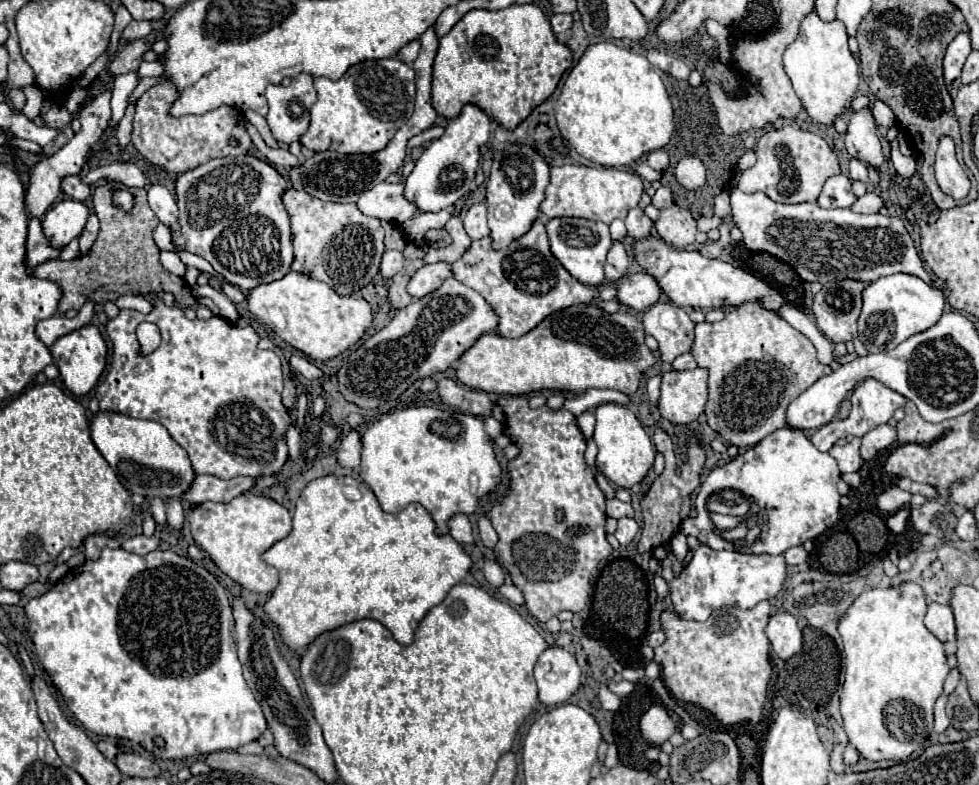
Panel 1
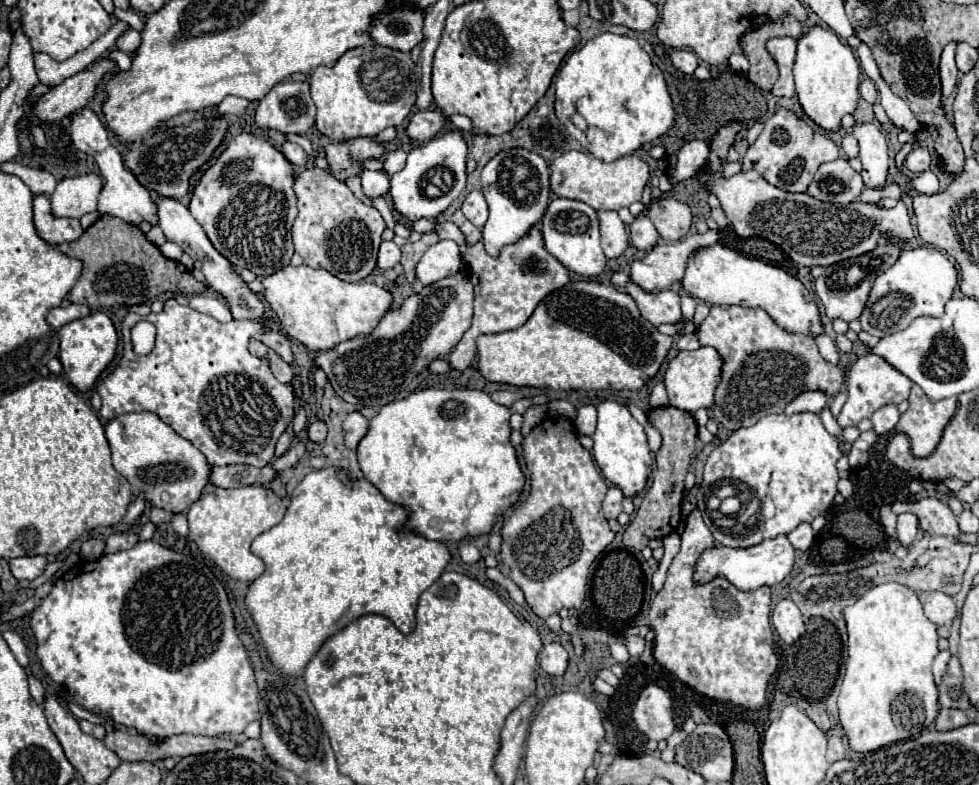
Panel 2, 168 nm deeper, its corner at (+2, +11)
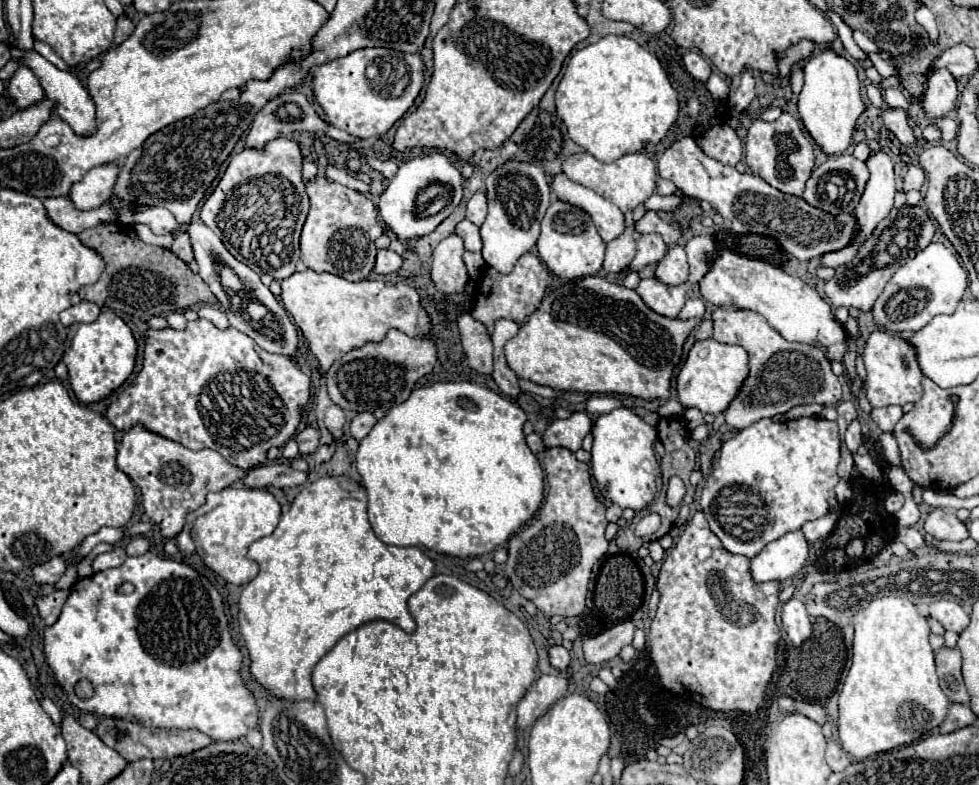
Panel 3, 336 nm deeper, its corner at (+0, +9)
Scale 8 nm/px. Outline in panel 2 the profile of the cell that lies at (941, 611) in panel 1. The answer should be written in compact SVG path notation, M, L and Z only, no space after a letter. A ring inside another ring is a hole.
M921 592L919 600L923 604L925 616L937 626L951 626L957 616L955 600L943 592Z

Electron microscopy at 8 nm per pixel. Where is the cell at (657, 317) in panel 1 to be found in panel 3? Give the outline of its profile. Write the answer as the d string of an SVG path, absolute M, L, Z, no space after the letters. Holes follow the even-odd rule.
M645 278L637 286L637 294L657 314L663 314L667 318L677 318L687 300L689 286L691 286L689 282L683 282L679 286L669 286L657 278Z

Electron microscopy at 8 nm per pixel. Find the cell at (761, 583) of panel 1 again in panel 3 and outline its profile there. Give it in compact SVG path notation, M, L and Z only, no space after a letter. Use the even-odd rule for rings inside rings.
M795 530L767 544L763 552L751 560L751 574L755 582L787 580L803 568L807 558L809 542L801 530Z

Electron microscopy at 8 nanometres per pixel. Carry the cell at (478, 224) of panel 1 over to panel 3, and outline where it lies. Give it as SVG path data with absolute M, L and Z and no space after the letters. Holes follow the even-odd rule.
M477 192L471 196L471 200L467 202L467 218L475 224L481 226L483 220L487 216L487 198L483 192Z

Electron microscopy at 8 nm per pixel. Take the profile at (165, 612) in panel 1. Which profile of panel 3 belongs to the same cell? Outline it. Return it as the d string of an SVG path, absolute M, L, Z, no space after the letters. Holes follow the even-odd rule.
M151 552L143 554L143 556L135 556L135 558L127 558L123 566L119 568L109 568L105 572L97 572L93 576L87 576L87 578L81 578L79 582L75 582L75 586L71 588L71 594L61 610L61 616L59 620L49 626L45 630L45 640L43 640L43 646L45 646L45 658L47 658L47 664L53 668L59 684L63 686L67 698L71 704L75 704L79 710L83 712L91 712L91 714L101 714L101 716L115 716L115 718L123 718L123 720L131 720L131 722L139 722L147 728L195 728L195 730L201 730L203 734L207 734L209 738L213 740L239 740L243 738L249 730L253 730L257 726L257 704L255 704L255 698L251 696L251 692L245 688L243 680L241 680L241 674L239 674L239 668L241 668L241 652L239 648L233 644L231 640L231 634L229 634L229 622L227 622L227 616L223 612L223 600L219 596L219 592L215 590L215 586L201 574L197 574L191 566L183 564L183 562L175 562L171 558L161 558L161 556L155 556ZM121 582L131 582L135 586L135 590L131 594L117 594L115 588L121 584ZM81 678L87 678L93 688L95 688L95 694L93 698L89 700L81 700L75 696L73 692L73 686L81 680Z

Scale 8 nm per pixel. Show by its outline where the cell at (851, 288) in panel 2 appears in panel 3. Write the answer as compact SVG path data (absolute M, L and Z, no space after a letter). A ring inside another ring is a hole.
M901 206L893 208L889 216L879 222L879 226L873 230L871 238L859 248L859 254L853 258L851 266L839 266L835 272L835 278L831 278L825 284L825 294L831 298L833 306L845 306L845 308L857 308L857 310L871 310L875 300L881 296L885 284L893 278L893 274L911 258L915 258L917 252L921 252L925 246L931 244L935 236L935 224L931 222L927 210L923 206Z

